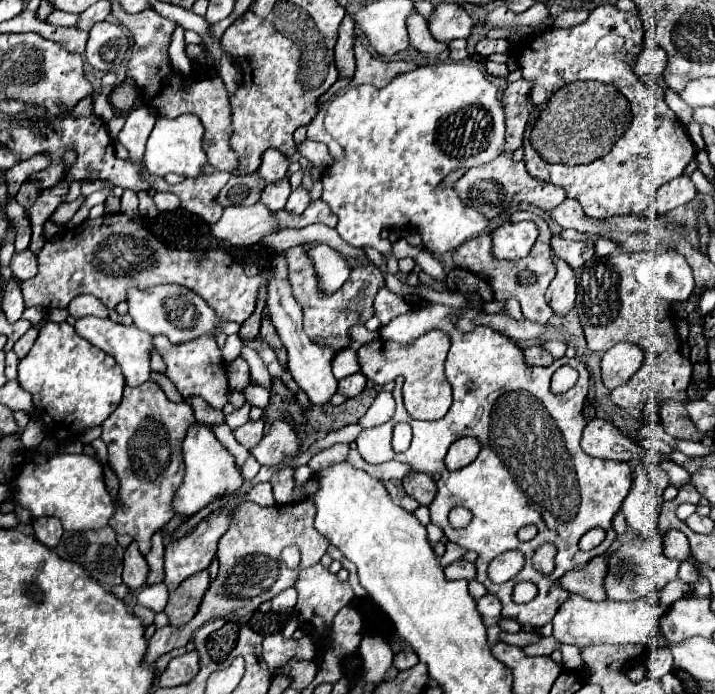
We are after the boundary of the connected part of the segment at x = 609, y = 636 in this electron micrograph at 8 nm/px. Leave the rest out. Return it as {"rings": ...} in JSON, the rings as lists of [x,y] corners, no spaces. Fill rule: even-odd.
{"rings":[[[676,579],[664,593],[650,593],[640,601],[628,601],[628,603],[616,603],[616,601],[590,601],[586,597],[578,597],[576,593],[570,593],[568,601],[564,601],[552,621],[554,625],[554,637],[560,643],[586,647],[596,643],[644,643],[652,645],[652,633],[658,625],[658,619],[662,617],[664,609],[670,607],[672,601],[684,597],[690,591],[688,585],[684,585],[680,579]]]}

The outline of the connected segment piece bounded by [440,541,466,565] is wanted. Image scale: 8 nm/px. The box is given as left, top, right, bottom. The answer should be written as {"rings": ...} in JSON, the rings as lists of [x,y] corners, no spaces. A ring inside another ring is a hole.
{"rings":[[[448,541],[448,543],[446,543],[446,553],[440,557],[440,563],[442,563],[442,565],[450,565],[450,561],[454,561],[454,559],[458,561],[464,553],[466,553],[464,547],[460,547],[458,543]]]}

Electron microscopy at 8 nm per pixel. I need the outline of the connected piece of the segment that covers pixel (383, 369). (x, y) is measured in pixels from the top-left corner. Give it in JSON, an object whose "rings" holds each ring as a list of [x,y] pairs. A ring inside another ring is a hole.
{"rings":[[[432,329],[432,331],[424,333],[422,337],[418,337],[416,341],[412,341],[410,345],[402,345],[402,343],[388,341],[388,339],[376,339],[376,341],[364,343],[358,349],[358,365],[360,365],[360,373],[366,379],[372,379],[376,385],[384,385],[388,381],[394,381],[398,375],[404,375],[403,402],[410,417],[412,419],[442,419],[452,405],[452,389],[444,375],[444,359],[446,359],[448,349],[450,349],[448,335],[442,329]]]}

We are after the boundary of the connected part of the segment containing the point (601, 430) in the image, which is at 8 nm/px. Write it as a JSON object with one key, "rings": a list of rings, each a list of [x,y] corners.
{"rings":[[[592,419],[582,433],[582,449],[590,457],[612,461],[646,461],[648,451],[642,445],[632,443],[612,423],[604,419]]]}

